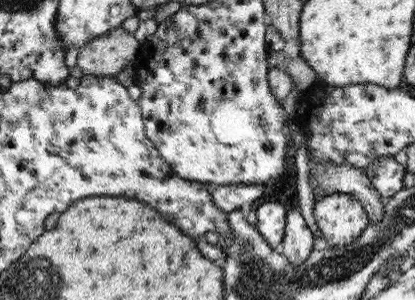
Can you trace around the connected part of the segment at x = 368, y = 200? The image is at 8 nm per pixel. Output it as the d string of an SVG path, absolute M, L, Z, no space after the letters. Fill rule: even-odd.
M310 157L310 183L314 188L314 193L317 198L331 194L349 194L359 198L364 208L367 210L369 217L369 223L373 225L382 225L385 217L385 200L380 196L380 193L375 189L375 186L370 182L369 176L365 174L361 169L357 169L352 165L346 163L345 165L337 165L332 161L324 161L323 159L312 159Z

